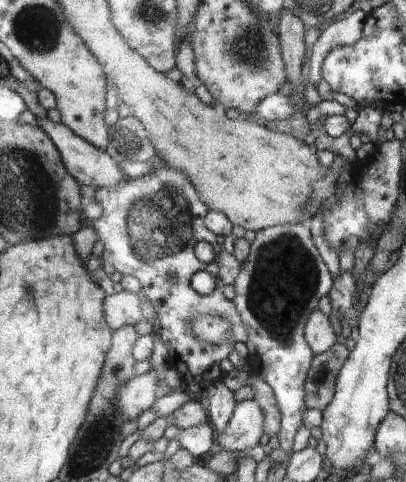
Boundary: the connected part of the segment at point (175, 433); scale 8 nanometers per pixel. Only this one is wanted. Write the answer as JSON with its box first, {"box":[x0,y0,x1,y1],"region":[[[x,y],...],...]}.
{"box":[166,420,216,460],"region":[[[209,420],[186,429],[178,429],[174,424],[166,426],[166,439],[178,439],[180,447],[190,451],[197,460],[210,453],[216,446],[216,433]]]}

